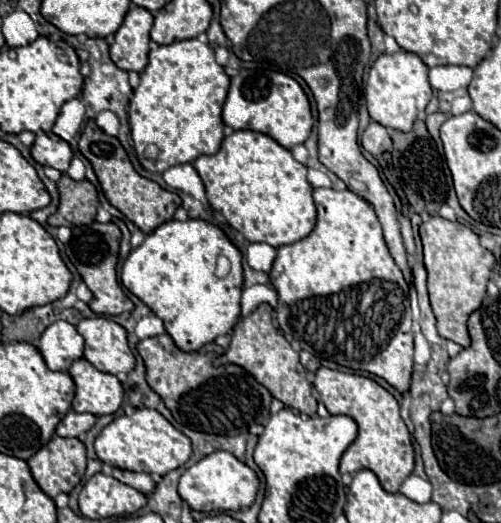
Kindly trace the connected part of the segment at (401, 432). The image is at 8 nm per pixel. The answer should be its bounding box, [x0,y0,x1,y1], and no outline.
[313,367,415,493]

